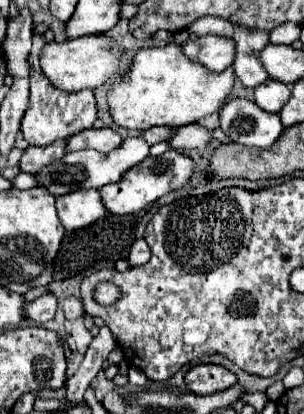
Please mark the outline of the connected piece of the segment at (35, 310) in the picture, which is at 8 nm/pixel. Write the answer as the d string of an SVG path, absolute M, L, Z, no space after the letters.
M45 294L33 302L29 302L29 318L35 324L45 324L55 318L57 312L57 298L53 294Z

